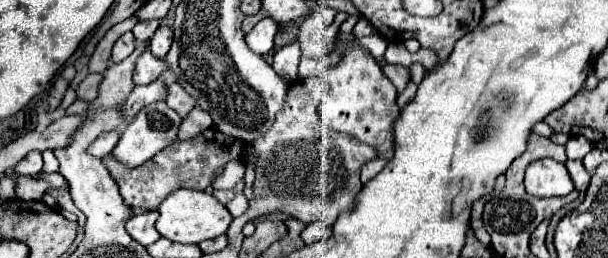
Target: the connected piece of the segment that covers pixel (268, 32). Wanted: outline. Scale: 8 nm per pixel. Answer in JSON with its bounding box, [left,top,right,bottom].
[246,17,278,55]

